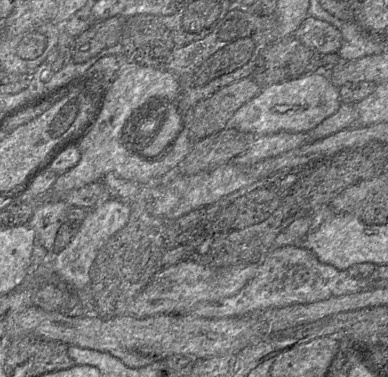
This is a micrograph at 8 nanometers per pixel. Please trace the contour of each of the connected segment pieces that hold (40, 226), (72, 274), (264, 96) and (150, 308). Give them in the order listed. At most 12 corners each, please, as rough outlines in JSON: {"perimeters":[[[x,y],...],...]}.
{"perimeters":[[[51,200],[33,210],[28,226],[50,253],[71,207]],[[116,198],[89,209],[57,255],[54,274],[72,290],[90,286],[99,251],[127,224]],[[325,73],[262,88],[226,129],[308,133],[336,113]],[[185,259],[158,271],[127,307],[187,314],[238,293],[258,264]]]}

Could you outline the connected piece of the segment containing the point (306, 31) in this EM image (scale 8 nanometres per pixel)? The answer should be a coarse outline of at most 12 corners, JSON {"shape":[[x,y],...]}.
{"shape":[[307,17],[293,35],[321,55],[337,54],[341,32]]}

